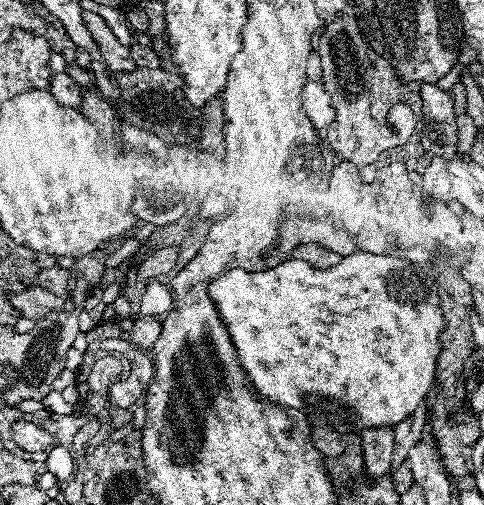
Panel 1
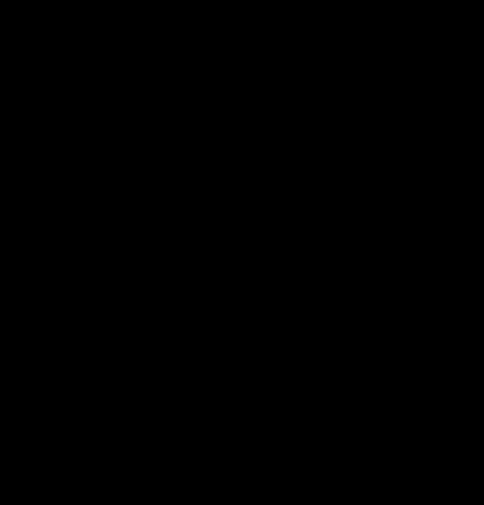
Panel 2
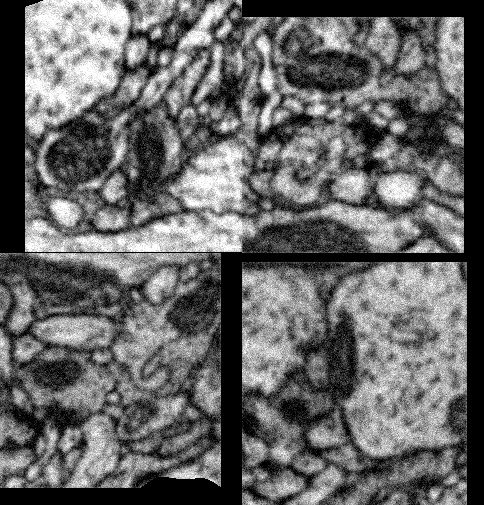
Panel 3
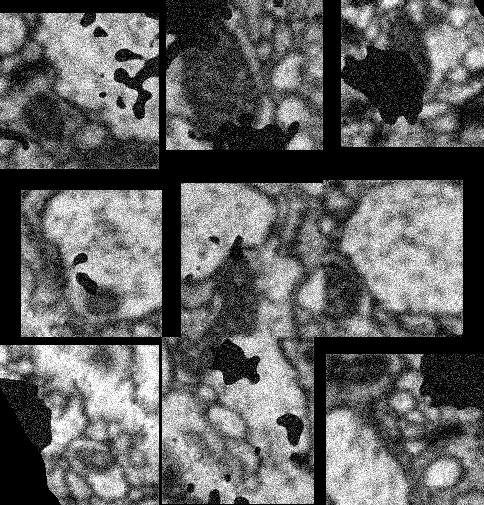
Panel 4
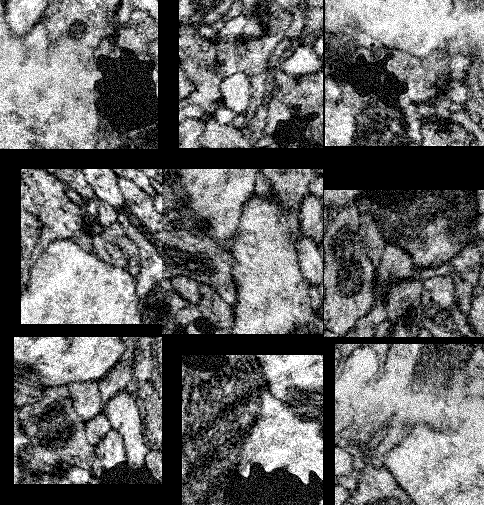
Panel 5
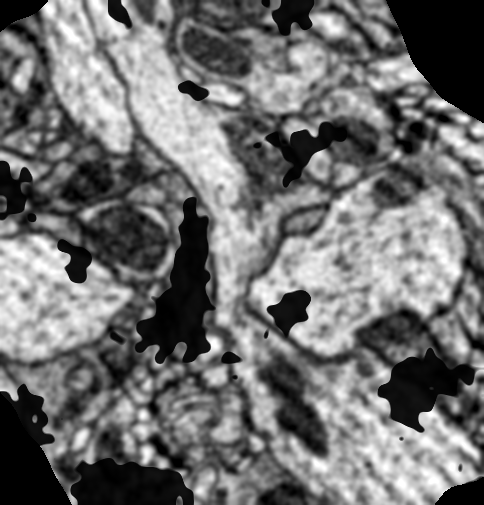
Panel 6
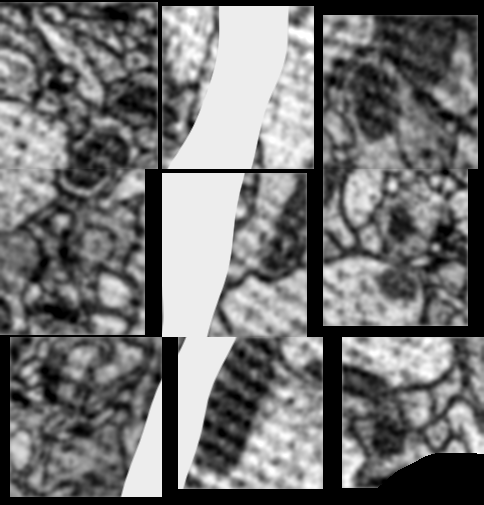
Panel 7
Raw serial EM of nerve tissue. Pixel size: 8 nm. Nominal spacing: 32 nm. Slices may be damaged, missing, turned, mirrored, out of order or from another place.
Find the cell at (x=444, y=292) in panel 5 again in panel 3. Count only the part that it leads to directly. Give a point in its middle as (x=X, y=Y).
(x=138, y=421)

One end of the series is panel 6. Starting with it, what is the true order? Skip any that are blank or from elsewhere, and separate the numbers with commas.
6, 1, 3, 7, 4, 5

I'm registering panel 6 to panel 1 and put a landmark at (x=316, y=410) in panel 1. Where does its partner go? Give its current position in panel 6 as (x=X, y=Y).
(x=372, y=337)

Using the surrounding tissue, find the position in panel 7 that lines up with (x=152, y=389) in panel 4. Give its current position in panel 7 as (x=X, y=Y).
(x=373, y=170)

